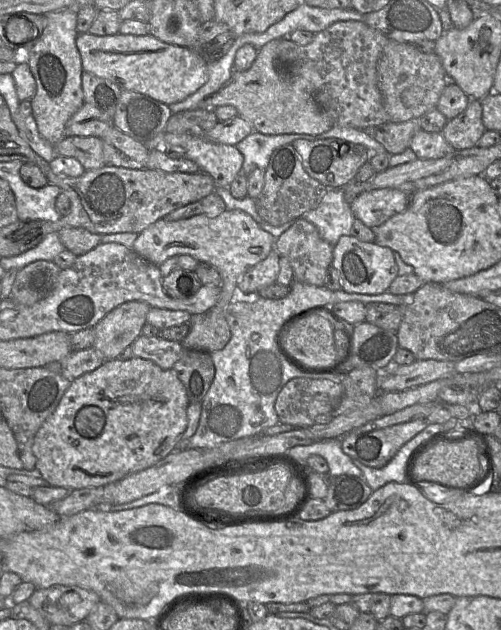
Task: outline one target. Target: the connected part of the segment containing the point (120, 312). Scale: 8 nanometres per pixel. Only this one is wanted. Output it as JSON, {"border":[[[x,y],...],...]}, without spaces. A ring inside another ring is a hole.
{"border":[[[129,301],[114,308],[93,327],[95,338],[92,347],[103,355],[104,360],[119,358],[142,334],[150,308],[151,306],[143,301]]]}

